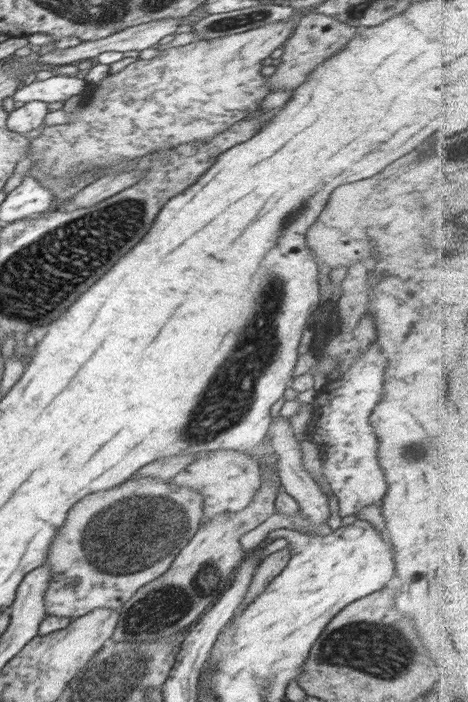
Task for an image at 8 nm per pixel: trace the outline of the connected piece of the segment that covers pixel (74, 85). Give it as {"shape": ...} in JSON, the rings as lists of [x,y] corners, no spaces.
{"shape":[[[79,74],[75,77],[66,75],[56,75],[47,80],[34,80],[28,86],[22,86],[20,89],[14,89],[11,92],[13,99],[20,102],[30,102],[40,100],[42,102],[65,102],[72,96],[84,93],[88,83]]]}

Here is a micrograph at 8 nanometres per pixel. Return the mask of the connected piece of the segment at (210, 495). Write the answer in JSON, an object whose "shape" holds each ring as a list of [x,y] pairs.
{"shape":[[[234,449],[208,451],[202,456],[170,480],[178,486],[189,486],[203,496],[200,525],[210,522],[216,514],[236,514],[244,510],[251,503],[261,484],[261,466],[255,456]]]}

